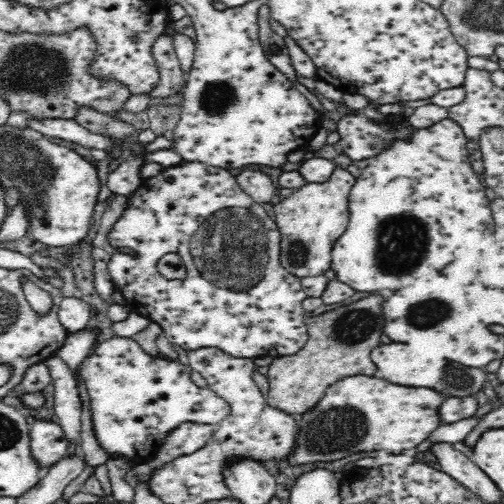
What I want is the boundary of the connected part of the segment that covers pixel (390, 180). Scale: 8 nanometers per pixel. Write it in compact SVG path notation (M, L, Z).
M444 118L440 122L436 122L434 126L428 128L415 129L413 135L406 141L394 142L388 149L384 149L380 155L369 160L368 165L361 170L361 174L356 178L354 186L349 194L349 223L346 232L337 240L334 248L330 252L330 266L335 273L336 278L344 284L352 287L355 291L366 291L376 294L379 290L392 290L406 288L410 286L410 282L414 280L430 280L432 276L438 276L448 264L456 262L456 260L486 260L486 258L494 258L494 250L498 252L500 246L494 244L494 224L493 212L489 207L489 199L486 196L486 186L482 184L478 178L477 172L471 165L469 150L467 149L467 138L465 137L463 128L454 120Z

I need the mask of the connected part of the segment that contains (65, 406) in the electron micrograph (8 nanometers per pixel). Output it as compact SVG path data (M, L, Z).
M55 355L50 359L47 359L44 364L51 375L51 387L54 388L54 403L53 408L56 412L56 418L58 418L58 425L62 427L62 431L66 433L66 438L69 442L80 439L80 428L81 428L81 413L82 403L80 401L79 388L77 382L73 376L73 371L62 361L62 358Z

